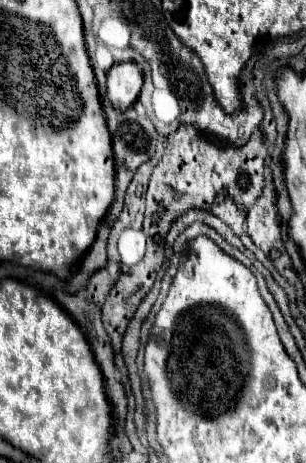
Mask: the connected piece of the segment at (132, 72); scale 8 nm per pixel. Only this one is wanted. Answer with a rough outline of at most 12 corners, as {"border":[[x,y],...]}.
{"border":[[135,62],[113,64],[107,94],[117,110],[131,108],[143,86]]}

